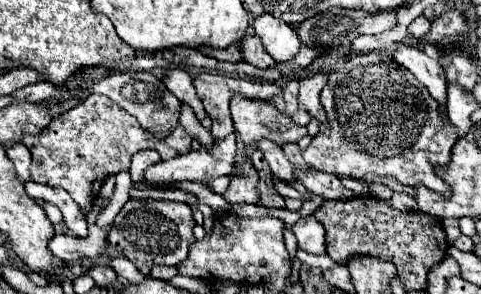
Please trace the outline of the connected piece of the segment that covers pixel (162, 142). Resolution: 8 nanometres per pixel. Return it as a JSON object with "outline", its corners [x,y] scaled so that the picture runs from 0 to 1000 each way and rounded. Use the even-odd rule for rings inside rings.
{"outline":[[[187,320],[150,374],[125,388],[125,401],[112,401],[87,449],[46,456],[42,483],[67,524],[62,605],[83,626],[133,639],[166,701],[170,728],[183,735],[220,599],[266,578],[274,524],[295,503],[320,503],[337,544],[349,544],[366,524],[383,524],[383,510],[395,510],[399,469],[387,456],[378,422],[370,422],[349,463],[324,469],[316,449],[299,442],[287,408],[274,401],[274,388],[266,388],[229,333],[212,320]]]}

